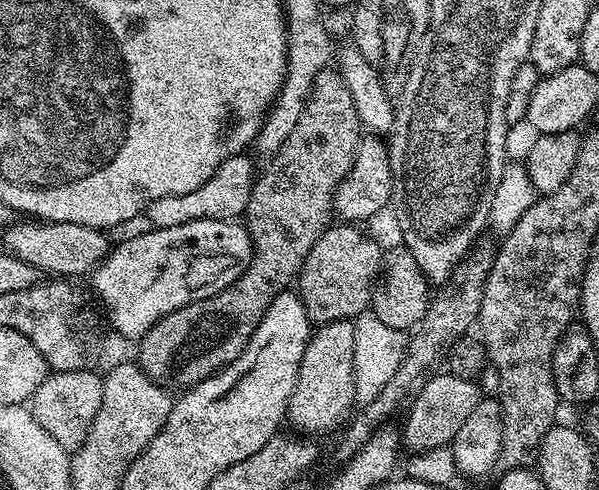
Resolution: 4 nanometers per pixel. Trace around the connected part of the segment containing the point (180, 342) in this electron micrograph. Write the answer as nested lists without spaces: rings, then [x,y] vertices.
[[[328,69],[322,71],[317,77],[315,88],[311,91],[297,125],[285,137],[285,145],[276,155],[270,156],[267,168],[262,168],[261,174],[256,178],[249,205],[245,212],[245,226],[251,235],[251,264],[221,293],[213,297],[205,297],[201,301],[193,301],[161,317],[143,337],[138,340],[137,362],[140,369],[147,374],[154,383],[168,389],[186,389],[196,387],[211,375],[216,375],[223,367],[228,367],[249,345],[257,325],[261,325],[261,317],[273,305],[278,295],[284,294],[287,287],[296,282],[317,241],[332,226],[333,208],[335,206],[335,191],[339,183],[349,173],[353,165],[355,154],[361,138],[361,124],[357,109],[354,108],[353,94],[349,93],[345,81],[338,70]]]

